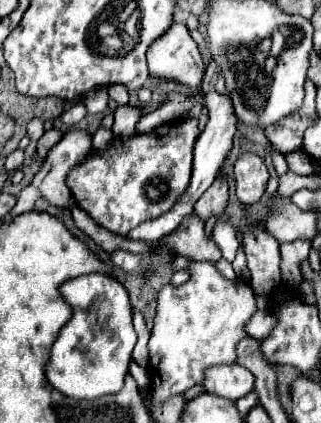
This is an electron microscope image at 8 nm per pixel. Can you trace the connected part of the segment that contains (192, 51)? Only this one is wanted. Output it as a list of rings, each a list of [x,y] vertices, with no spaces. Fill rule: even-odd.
[[[173,22],[171,30],[149,46],[147,64],[153,76],[171,78],[201,90],[205,64],[185,24]]]

